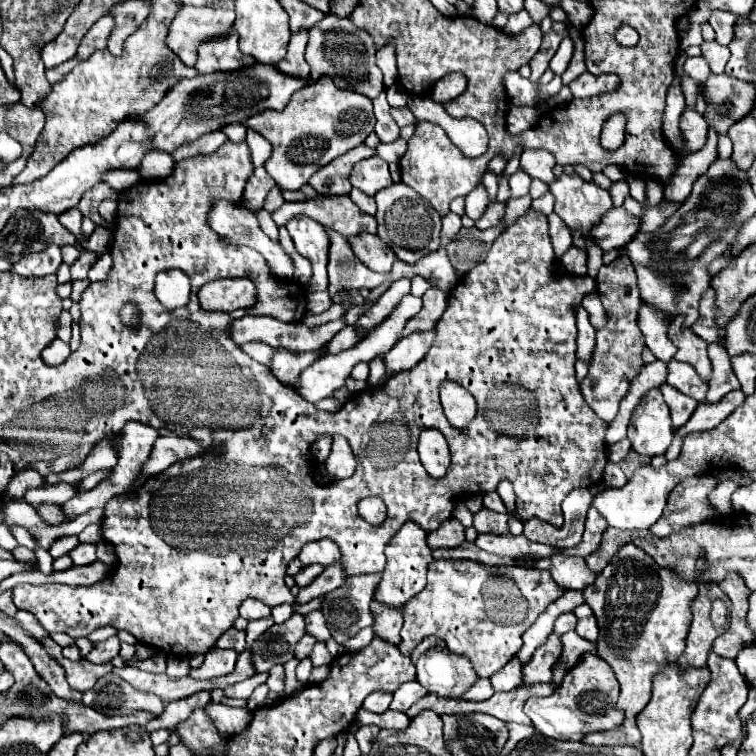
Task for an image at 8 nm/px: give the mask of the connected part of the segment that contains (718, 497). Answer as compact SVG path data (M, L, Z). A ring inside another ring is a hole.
M727 477L727 479L721 479L721 483L717 485L717 489L709 495L709 501L711 505L721 513L721 515L727 515L729 513L729 505L731 505L731 493L737 489L737 481L733 477Z

